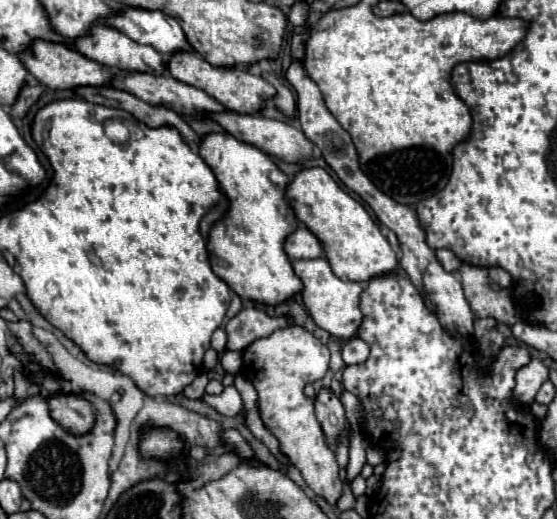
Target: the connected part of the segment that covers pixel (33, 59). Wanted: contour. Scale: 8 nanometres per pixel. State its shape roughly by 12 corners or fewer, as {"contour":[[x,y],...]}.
{"contour":[[33,39],[17,53],[51,89],[107,85],[111,69],[65,43]]}

